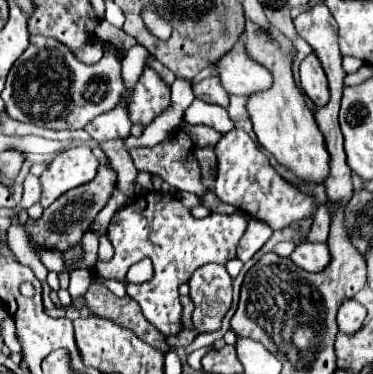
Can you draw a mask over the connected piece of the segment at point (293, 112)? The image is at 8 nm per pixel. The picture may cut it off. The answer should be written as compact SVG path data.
M245 22L243 32L245 52L271 70L273 74L273 86L265 92L251 94L247 98L247 110L253 122L253 130L257 134L259 144L271 152L281 166L285 166L289 172L293 172L303 184L325 184L325 178L329 176L329 150L325 146L325 136L321 134L313 110L305 104L303 92L295 86L293 74L291 74L291 62L293 56L283 56L279 48L265 36L257 32L257 26L253 22Z

